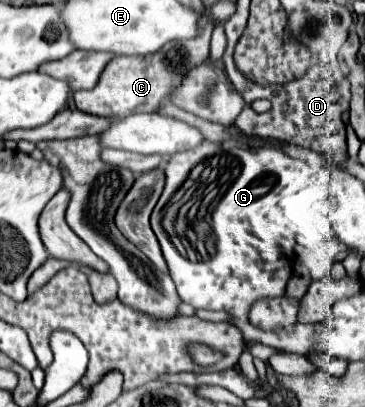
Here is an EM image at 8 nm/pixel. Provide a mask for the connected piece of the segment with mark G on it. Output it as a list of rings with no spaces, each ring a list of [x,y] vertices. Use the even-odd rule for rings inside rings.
[[[205,140],[201,146],[197,146],[197,150],[185,150],[181,154],[173,154],[171,160],[165,166],[165,188],[163,194],[151,214],[151,228],[161,244],[163,256],[167,260],[171,278],[177,286],[177,294],[183,302],[191,304],[193,308],[205,308],[205,310],[223,310],[227,314],[231,314],[231,322],[241,330],[245,340],[253,340],[253,342],[261,342],[273,348],[283,348],[289,352],[299,352],[299,354],[307,354],[309,346],[313,346],[313,330],[317,330],[317,326],[321,324],[297,324],[297,334],[289,334],[289,338],[275,338],[275,334],[265,334],[263,330],[257,330],[255,326],[249,324],[247,314],[251,304],[257,298],[263,296],[281,296],[285,292],[287,280],[293,274],[293,266],[295,266],[295,236],[291,234],[291,230],[285,226],[285,216],[283,210],[279,206],[279,200],[287,194],[293,194],[297,190],[301,190],[301,184],[305,180],[303,176],[305,172],[305,164],[299,160],[289,158],[283,150],[275,150],[275,148],[249,148],[249,146],[241,146],[241,144],[213,144],[209,140]],[[205,162],[207,166],[215,166],[213,162],[217,162],[217,172],[215,168],[211,168],[211,184],[207,188],[213,190],[215,194],[215,202],[213,208],[207,208],[205,216],[211,216],[211,232],[213,232],[213,246],[215,246],[215,254],[211,254],[209,258],[201,260],[201,262],[193,262],[191,258],[185,258],[185,254],[181,254],[181,250],[177,250],[177,246],[173,246],[173,242],[169,242],[169,228],[165,228],[163,218],[165,212],[161,212],[163,208],[167,208],[171,196],[183,186],[183,182],[189,178],[191,170]]]

